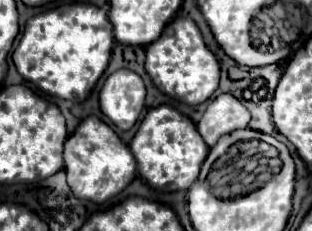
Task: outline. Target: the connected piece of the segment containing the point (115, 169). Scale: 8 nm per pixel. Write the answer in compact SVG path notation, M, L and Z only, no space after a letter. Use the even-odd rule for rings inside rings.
M97 116L85 118L75 134L67 138L65 142L65 172L67 172L67 184L75 198L79 200L91 200L95 204L101 204L119 192L123 192L135 178L137 162L125 142Z

